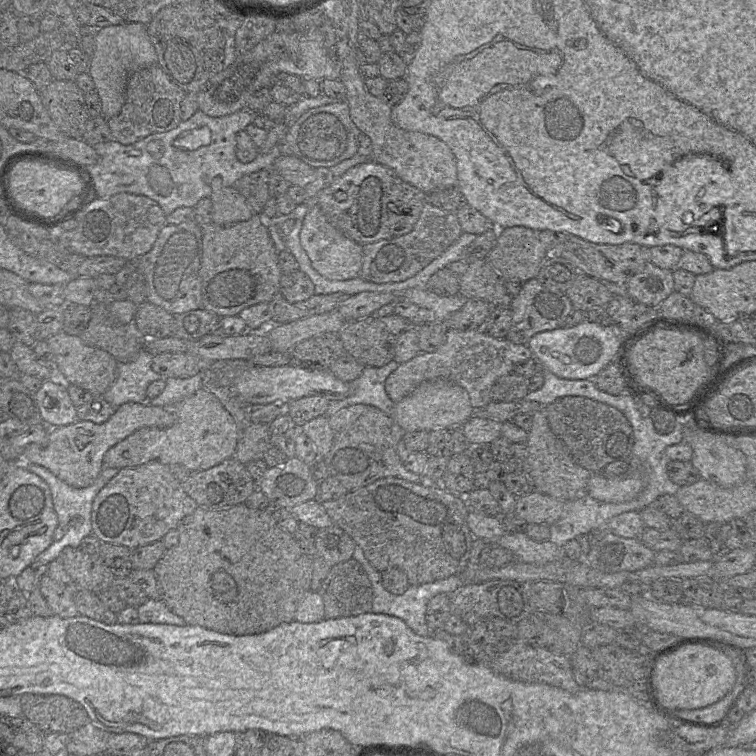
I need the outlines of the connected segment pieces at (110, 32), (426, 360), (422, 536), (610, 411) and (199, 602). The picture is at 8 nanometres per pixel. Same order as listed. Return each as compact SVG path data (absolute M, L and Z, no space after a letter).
M125 22L95 30L95 50L90 57L88 74L101 101L102 117L108 120L120 113L128 76L135 70L151 65L157 65L157 55L147 33L147 25Z
M447 330L443 344L434 352L420 352L389 374L385 390L390 399L397 403L421 383L443 378L462 386L469 394L474 410L485 407L491 399L495 382L514 367L533 356L526 344L517 344L507 338L495 338L483 330Z
M386 477L321 504L333 524L361 547L370 564L380 573L399 568L407 575L410 585L421 585L458 575L470 564L475 540L467 524L470 507L465 496L448 491L439 482L414 483L398 477Z
M565 396L543 405L543 410L551 430L581 467L591 473L601 473L612 462L630 463L634 445L633 428L617 408L582 396Z
M245 503L220 509L205 509L198 506L192 514L183 517L177 528L179 531L178 543L166 550L153 569L160 585L160 598L170 611L184 619L189 625L200 626L226 635L260 634L281 624L295 621L294 617L298 605L311 590L313 558L305 554L292 534L278 526L271 511L252 509Z

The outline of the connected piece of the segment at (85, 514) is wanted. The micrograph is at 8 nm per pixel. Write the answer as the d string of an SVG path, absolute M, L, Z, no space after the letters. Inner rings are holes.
M32 463L23 464L30 472L36 474L47 483L51 491L53 506L59 523L58 525L67 527L67 531L64 534L64 536L60 540L52 542L52 544L46 550L41 552L36 558L36 561L38 561L39 563L49 564L50 562L54 561L59 557L60 552L65 547L79 548L83 538L92 534L91 513L93 501L97 494L100 492L100 490L114 476L117 475L120 469L104 467L97 479L93 482L93 484L85 488L75 488L61 481L59 478L57 478L53 473L51 473L47 468L43 466L39 466ZM73 518L78 518L77 527L73 525L73 527L69 527L68 529L68 522L71 521Z

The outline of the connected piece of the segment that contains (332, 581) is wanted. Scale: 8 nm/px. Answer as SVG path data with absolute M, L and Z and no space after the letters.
M353 557L330 568L318 593L327 619L358 616L372 609L373 586L362 565Z

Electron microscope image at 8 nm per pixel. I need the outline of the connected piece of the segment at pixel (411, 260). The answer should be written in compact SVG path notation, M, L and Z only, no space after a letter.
M426 202L414 228L407 234L379 240L363 246L363 264L359 277L374 283L396 283L414 276L439 257L463 233L455 212Z

